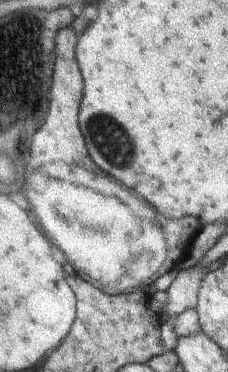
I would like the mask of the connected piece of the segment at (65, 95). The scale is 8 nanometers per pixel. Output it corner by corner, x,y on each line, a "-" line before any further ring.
64,28
57,35
57,60
55,61
54,85
51,95
50,111
44,125
34,134
34,145
30,156
30,169
36,171
38,167
60,161
69,164
82,165
94,173
102,173
102,169
92,161
86,139
81,128
81,109
85,96
85,81
81,72
81,66
77,60
77,48
80,35
74,29

